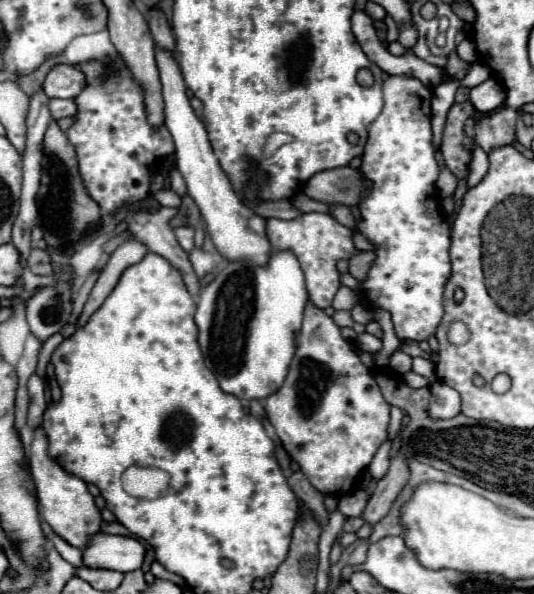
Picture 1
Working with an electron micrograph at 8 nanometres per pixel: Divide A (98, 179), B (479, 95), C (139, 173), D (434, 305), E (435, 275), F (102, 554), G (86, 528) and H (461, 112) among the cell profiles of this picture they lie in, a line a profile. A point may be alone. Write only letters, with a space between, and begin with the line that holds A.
A C
B
D E
F
G
H

